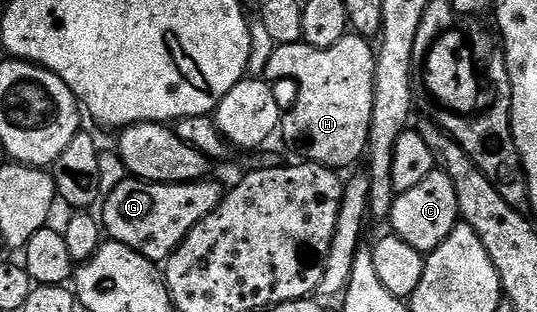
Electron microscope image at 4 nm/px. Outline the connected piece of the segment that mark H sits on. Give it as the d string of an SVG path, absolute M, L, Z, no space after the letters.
M347 35L327 49L313 49L311 45L279 45L271 48L266 61L265 76L271 82L295 81L298 84L298 98L291 109L285 110L280 126L281 136L286 136L290 145L299 145L307 153L309 160L316 165L327 165L329 169L342 171L345 165L354 165L363 160L369 143L372 123L375 50L365 37Z

